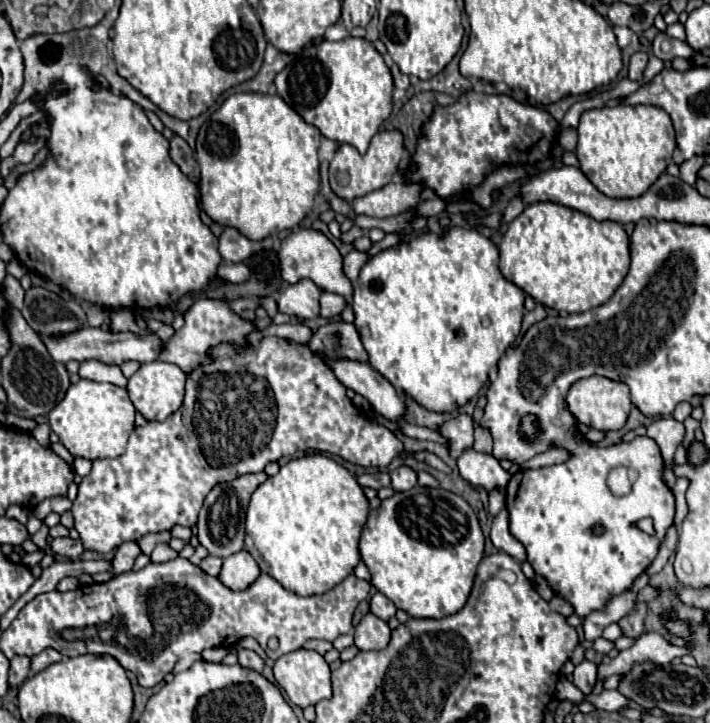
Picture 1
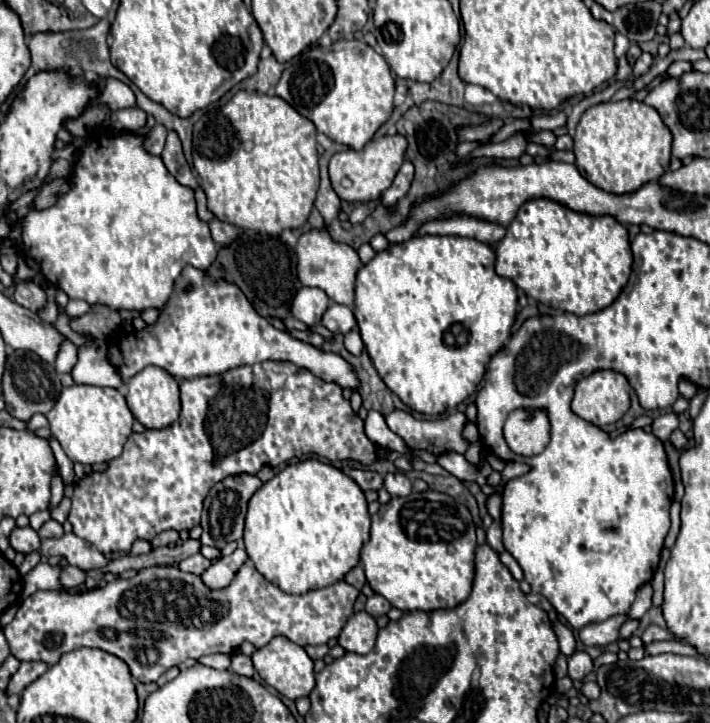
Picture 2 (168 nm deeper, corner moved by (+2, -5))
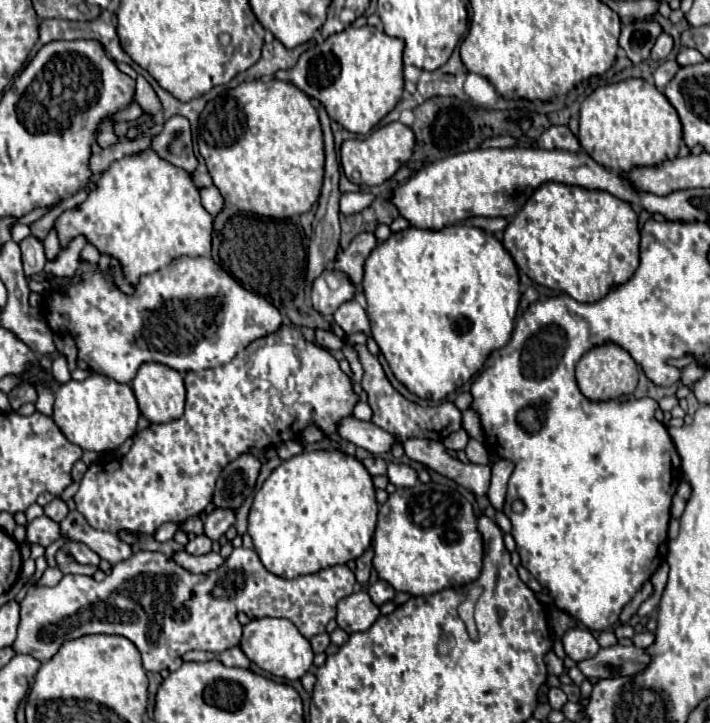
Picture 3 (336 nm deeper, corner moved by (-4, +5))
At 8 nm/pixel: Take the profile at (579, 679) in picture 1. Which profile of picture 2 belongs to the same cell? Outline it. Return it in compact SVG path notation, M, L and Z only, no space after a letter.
M577 650L567 658L567 666L569 666L571 680L583 680L587 676L587 672L593 670L593 660L587 652Z

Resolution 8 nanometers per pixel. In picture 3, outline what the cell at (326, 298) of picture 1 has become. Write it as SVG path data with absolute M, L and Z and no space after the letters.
M349 300L349 302L341 304L335 310L333 320L343 328L345 334L353 334L353 332L365 332L365 334L369 334L367 312L355 300Z

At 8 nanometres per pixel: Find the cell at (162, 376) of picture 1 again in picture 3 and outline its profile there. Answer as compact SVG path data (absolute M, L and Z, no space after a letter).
M147 362L139 368L131 382L141 414L149 422L171 422L183 416L185 386L183 376L157 362Z

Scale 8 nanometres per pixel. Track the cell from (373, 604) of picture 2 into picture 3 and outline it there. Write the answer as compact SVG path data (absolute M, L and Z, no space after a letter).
M377 580L373 586L369 586L367 592L369 592L371 600L373 600L377 606L381 606L381 604L385 604L385 602L389 602L389 600L395 598L395 590L393 590L387 582L383 582L383 580Z

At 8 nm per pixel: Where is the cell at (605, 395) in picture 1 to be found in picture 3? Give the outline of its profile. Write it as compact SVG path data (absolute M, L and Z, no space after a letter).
M615 344L595 346L577 362L579 390L591 402L607 402L607 400L617 400L621 396L633 394L637 386L637 376L639 376L639 370L635 360L629 356L629 352L625 352Z

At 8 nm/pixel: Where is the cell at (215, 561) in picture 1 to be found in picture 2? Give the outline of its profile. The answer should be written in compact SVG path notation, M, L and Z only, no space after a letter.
M193 554L193 556L189 556L187 560L181 560L179 562L179 568L183 570L183 572L191 572L191 574L201 574L201 572L205 572L207 568L211 566L211 562L203 556L203 554Z

